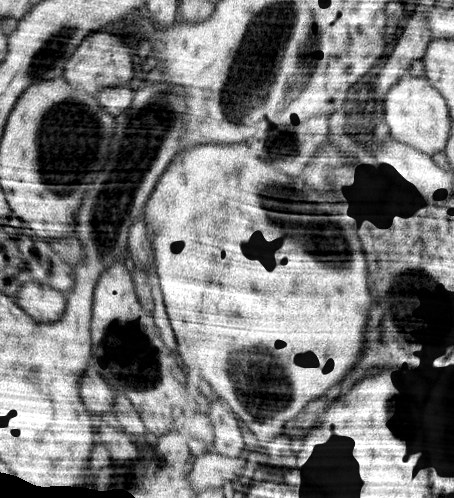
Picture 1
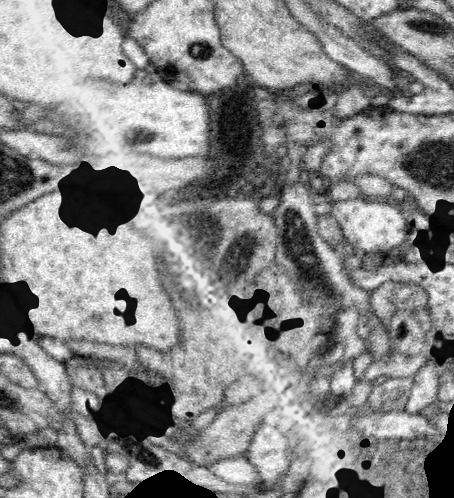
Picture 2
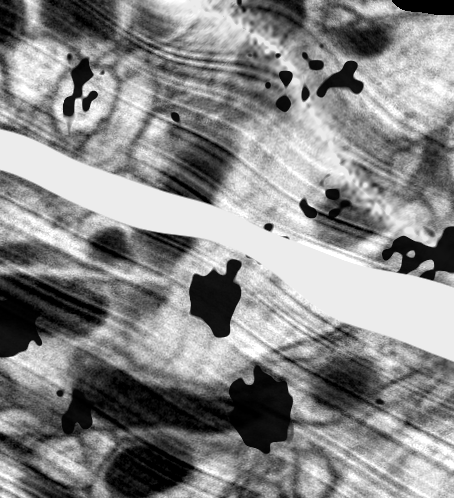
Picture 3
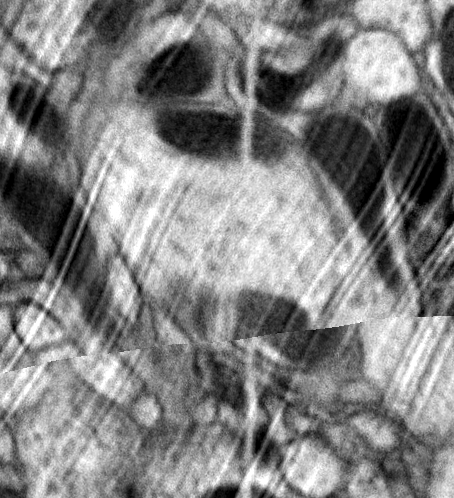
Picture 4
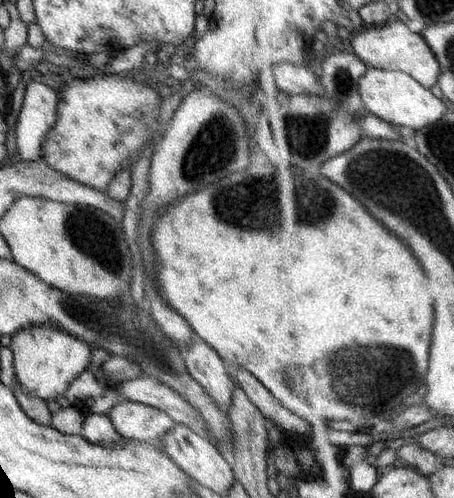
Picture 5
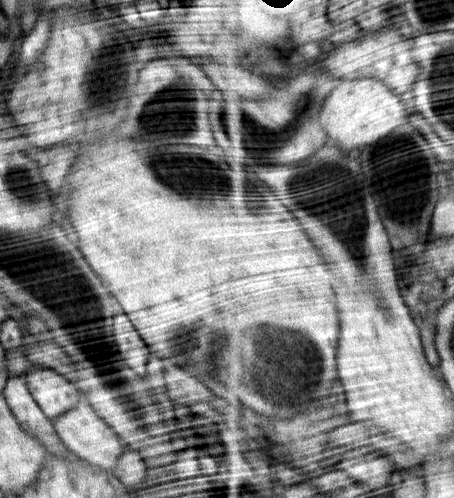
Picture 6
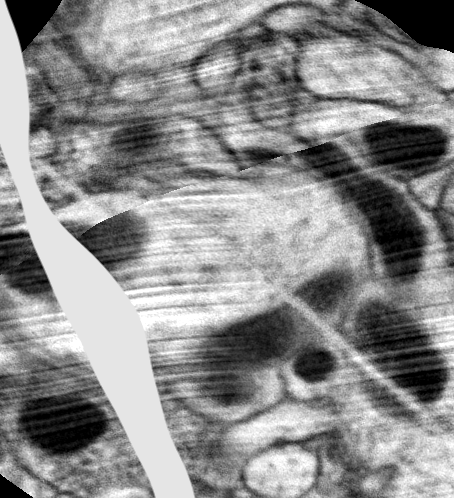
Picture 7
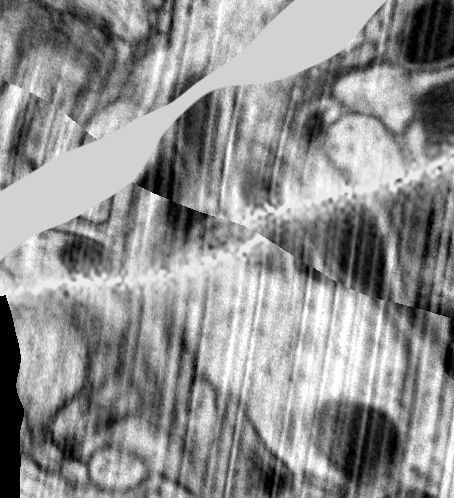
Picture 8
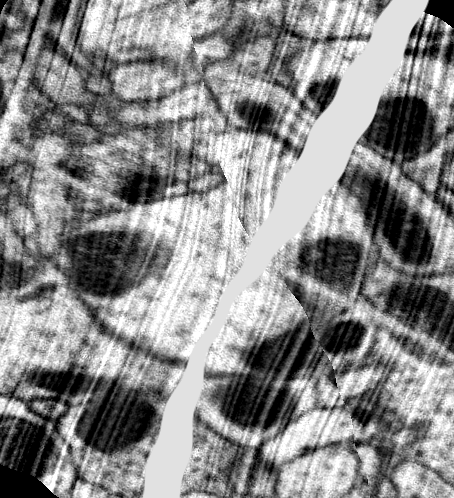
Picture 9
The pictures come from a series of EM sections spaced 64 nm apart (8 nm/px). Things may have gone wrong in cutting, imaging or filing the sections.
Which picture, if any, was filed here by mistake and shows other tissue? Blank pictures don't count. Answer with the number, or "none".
2

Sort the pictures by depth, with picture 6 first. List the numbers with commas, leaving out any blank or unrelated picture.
6, 4, 5, 8, 9, 7, 3, 1

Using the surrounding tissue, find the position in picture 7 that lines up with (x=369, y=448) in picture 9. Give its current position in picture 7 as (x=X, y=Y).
(x=339, y=488)

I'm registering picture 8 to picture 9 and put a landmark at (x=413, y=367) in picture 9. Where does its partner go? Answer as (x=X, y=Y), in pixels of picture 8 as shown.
(x=258, y=109)

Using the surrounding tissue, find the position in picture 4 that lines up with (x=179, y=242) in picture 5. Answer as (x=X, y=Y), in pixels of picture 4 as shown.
(x=124, y=147)

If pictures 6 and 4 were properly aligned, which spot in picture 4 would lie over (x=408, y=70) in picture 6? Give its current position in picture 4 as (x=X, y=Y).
(x=418, y=27)

